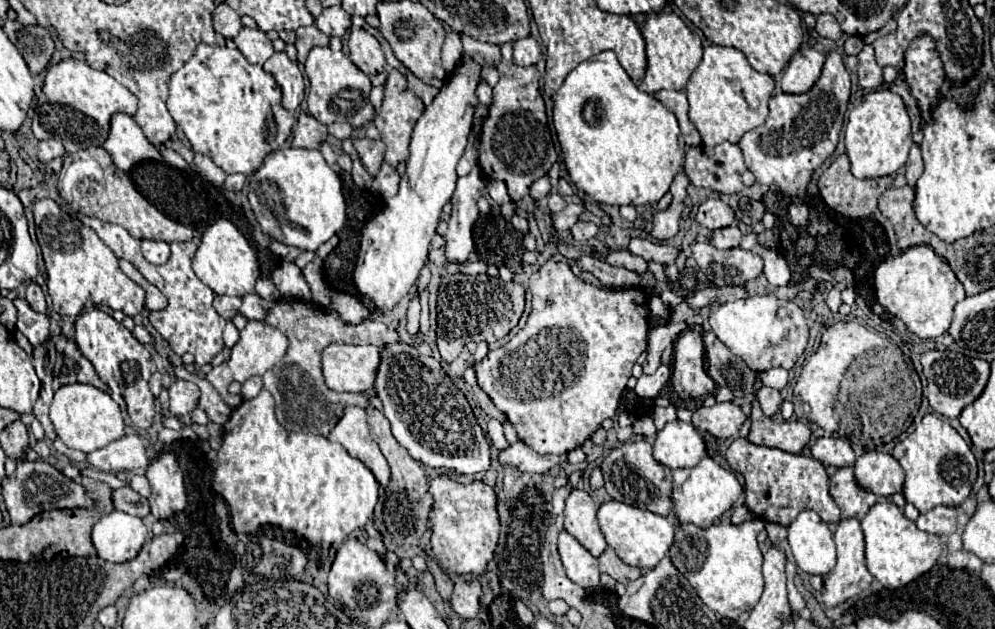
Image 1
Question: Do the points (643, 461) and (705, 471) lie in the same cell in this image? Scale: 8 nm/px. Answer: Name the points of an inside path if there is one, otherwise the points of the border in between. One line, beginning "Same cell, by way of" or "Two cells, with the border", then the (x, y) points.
Two cells, with the border (672, 470), (672, 500), (674, 505), (673, 517)

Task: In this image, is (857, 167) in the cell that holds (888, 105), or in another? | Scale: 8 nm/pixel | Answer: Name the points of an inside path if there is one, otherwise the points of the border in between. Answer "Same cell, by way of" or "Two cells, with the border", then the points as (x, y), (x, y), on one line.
Same cell, by way of (883, 106), (883, 132), (876, 154)

